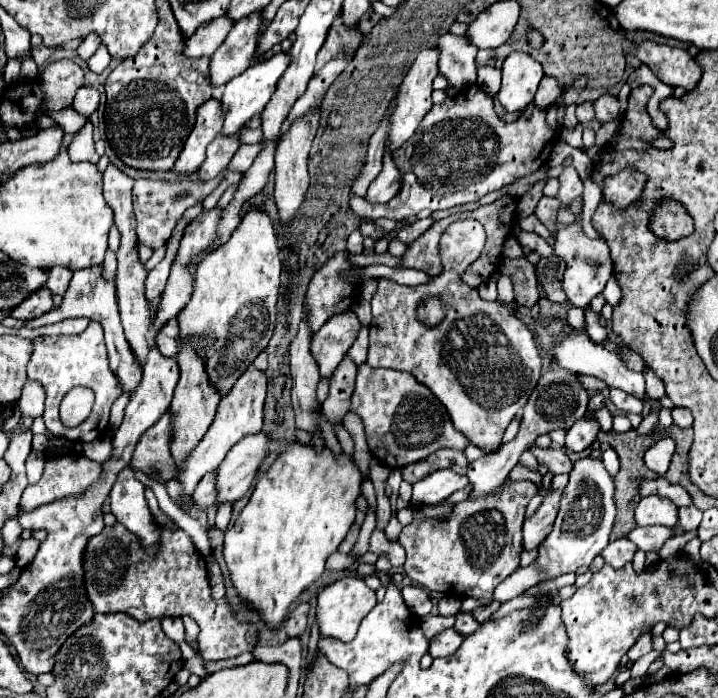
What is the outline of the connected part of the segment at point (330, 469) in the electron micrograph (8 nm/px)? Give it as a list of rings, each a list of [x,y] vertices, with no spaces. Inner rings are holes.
[[[287,442],[283,452],[267,470],[265,480],[255,484],[253,494],[239,514],[235,526],[227,530],[223,554],[231,572],[233,586],[237,588],[239,596],[251,602],[261,612],[265,622],[273,628],[281,626],[293,600],[323,574],[327,556],[333,554],[347,536],[349,528],[355,522],[355,500],[361,496],[363,480],[365,476],[357,468],[353,456],[347,456],[345,452],[333,454],[331,448],[317,452],[313,444]]]

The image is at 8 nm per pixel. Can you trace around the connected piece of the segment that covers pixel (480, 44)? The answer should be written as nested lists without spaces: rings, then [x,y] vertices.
[[[495,2],[485,8],[467,28],[467,38],[479,50],[491,50],[509,40],[519,18],[517,2]]]

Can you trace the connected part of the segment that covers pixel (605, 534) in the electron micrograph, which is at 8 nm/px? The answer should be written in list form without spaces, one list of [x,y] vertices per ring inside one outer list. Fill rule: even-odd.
[[[577,460],[573,472],[569,474],[569,484],[563,490],[561,510],[557,514],[553,530],[539,546],[539,558],[531,566],[519,566],[511,576],[507,576],[493,592],[493,598],[499,602],[507,602],[543,580],[551,580],[567,572],[577,572],[581,566],[589,566],[591,560],[609,544],[609,532],[615,520],[613,492],[613,478],[609,476],[601,460]]]

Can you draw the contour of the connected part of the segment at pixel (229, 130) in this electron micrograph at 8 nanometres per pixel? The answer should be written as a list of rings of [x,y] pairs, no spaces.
[[[281,52],[281,54],[275,54],[273,58],[261,62],[261,64],[251,64],[249,70],[239,74],[237,78],[233,78],[233,82],[229,82],[225,86],[225,92],[223,92],[223,98],[221,98],[221,106],[223,106],[223,112],[225,112],[223,130],[219,132],[221,136],[235,134],[255,114],[261,114],[261,110],[265,108],[265,102],[269,102],[269,98],[273,94],[273,86],[277,84],[277,78],[281,78],[281,74],[285,72],[285,66],[289,66],[289,54]]]

